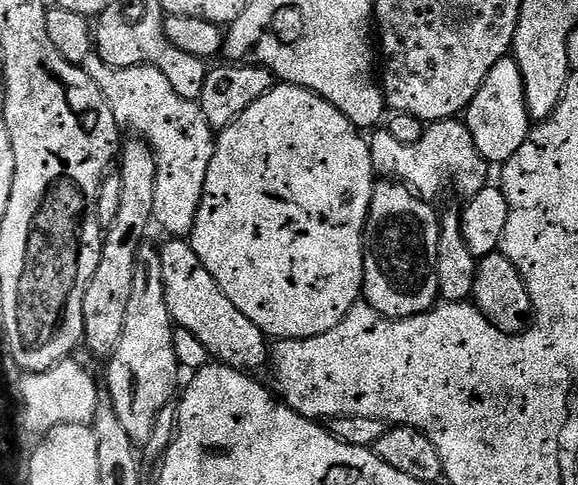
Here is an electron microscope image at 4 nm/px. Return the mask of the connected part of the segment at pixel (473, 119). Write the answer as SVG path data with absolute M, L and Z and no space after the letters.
M505 57L486 73L486 81L482 81L482 89L474 93L474 101L470 101L466 112L466 122L470 129L470 137L474 137L474 145L478 153L488 160L489 164L502 165L528 139L530 120L526 109L526 89L522 85L522 69L518 69L515 59Z

